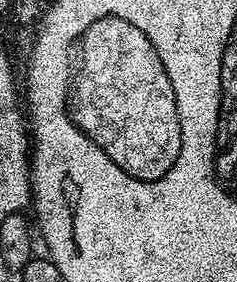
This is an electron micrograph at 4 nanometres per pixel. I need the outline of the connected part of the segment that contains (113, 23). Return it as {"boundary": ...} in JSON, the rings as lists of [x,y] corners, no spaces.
{"boundary":[[[101,18],[82,31],[77,43],[77,58],[78,54],[79,67],[71,82],[72,120],[91,137],[92,147],[103,150],[113,164],[129,168],[135,178],[142,182],[164,178],[181,152],[181,128],[173,84],[145,32],[120,18]]]}

